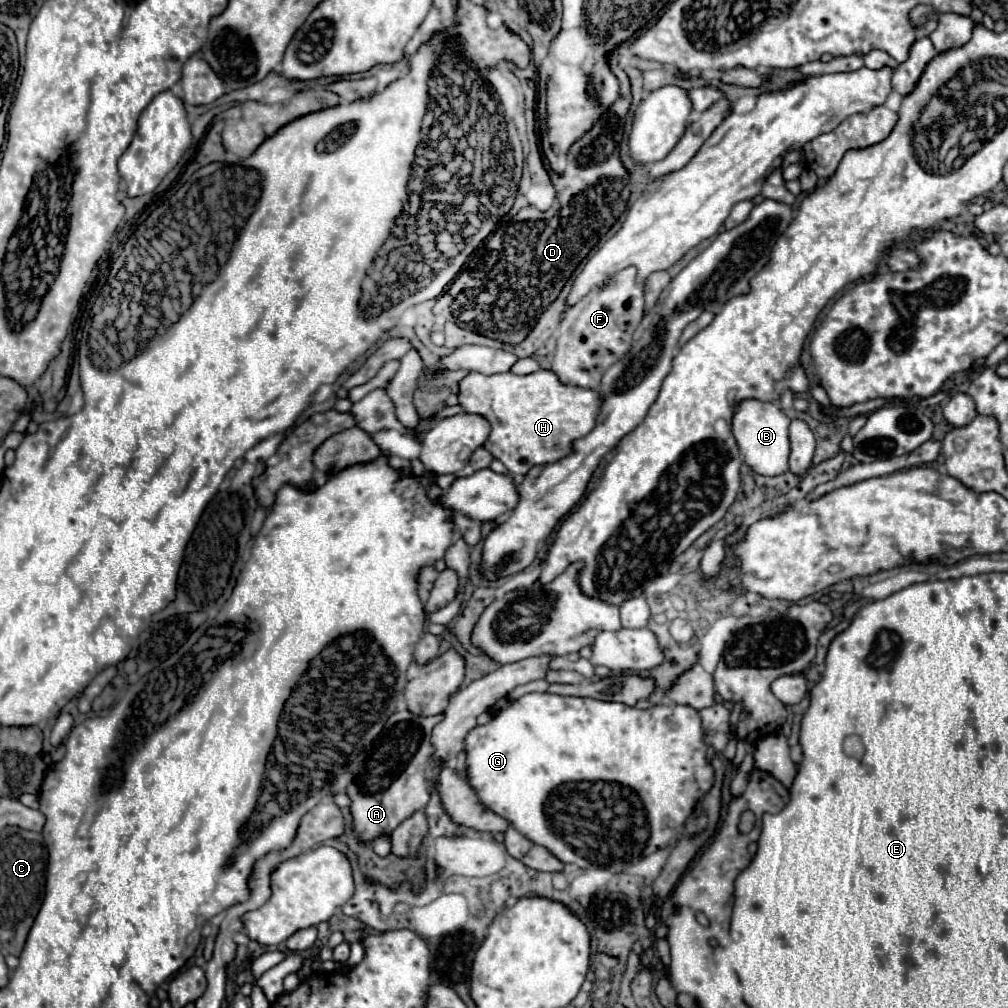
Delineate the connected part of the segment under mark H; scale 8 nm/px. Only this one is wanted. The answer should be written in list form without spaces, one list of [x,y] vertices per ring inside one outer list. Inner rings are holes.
[[[539,369],[537,373],[525,377],[513,373],[501,373],[501,375],[469,373],[457,385],[457,399],[459,405],[463,407],[463,413],[479,413],[481,417],[487,417],[491,425],[491,435],[483,447],[515,475],[525,475],[535,465],[557,463],[559,459],[569,455],[571,441],[585,437],[595,427],[595,417],[601,407],[601,397],[597,391],[563,385],[555,373],[545,369]]]

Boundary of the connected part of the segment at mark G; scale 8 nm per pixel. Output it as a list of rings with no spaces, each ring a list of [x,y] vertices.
[[[527,693],[509,703],[509,707],[501,709],[489,723],[471,729],[471,733],[467,733],[465,737],[465,753],[467,781],[471,789],[475,789],[477,799],[485,809],[491,809],[495,815],[507,819],[511,825],[515,825],[515,829],[519,829],[519,833],[523,833],[523,837],[527,837],[535,845],[543,845],[549,853],[555,853],[559,861],[573,863],[581,869],[605,869],[611,873],[621,873],[635,865],[639,859],[655,853],[657,849],[663,849],[671,841],[675,829],[687,821],[689,813],[695,807],[695,801],[703,797],[703,793],[707,793],[713,783],[713,767],[705,759],[707,745],[703,743],[699,713],[685,705],[659,705],[641,711],[623,703],[607,703],[583,697],[561,697],[553,693]]]

